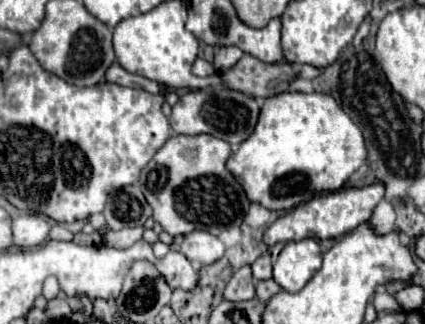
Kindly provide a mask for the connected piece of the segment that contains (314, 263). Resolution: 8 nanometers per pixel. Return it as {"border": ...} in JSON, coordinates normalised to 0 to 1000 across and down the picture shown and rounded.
{"border":[[[708,738],[680,744],[647,818],[642,818],[642,861],[671,898],[708,898],[722,867],[751,836],[755,824],[755,769],[744,738]]]}

